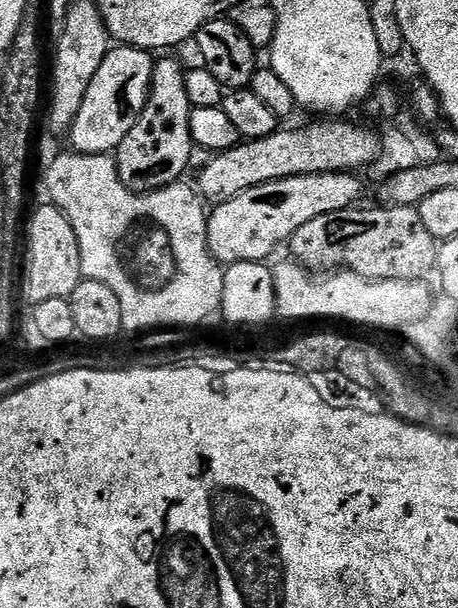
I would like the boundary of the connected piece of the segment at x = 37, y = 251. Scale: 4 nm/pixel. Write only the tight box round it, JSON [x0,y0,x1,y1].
[23,203,82,306]

